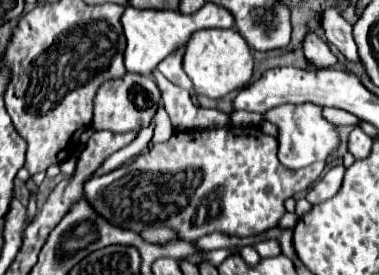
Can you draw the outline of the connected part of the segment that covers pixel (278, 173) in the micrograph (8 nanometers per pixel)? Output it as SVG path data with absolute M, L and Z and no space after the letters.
M230 125L210 131L174 131L168 141L156 143L146 153L140 153L132 163L126 163L106 175L90 177L84 183L84 199L108 223L134 233L142 233L146 227L166 227L176 231L182 241L196 241L210 233L250 237L276 227L286 213L284 201L296 193L308 191L326 165L314 163L306 169L290 171L278 161L276 149L276 139L264 135L258 127Z

